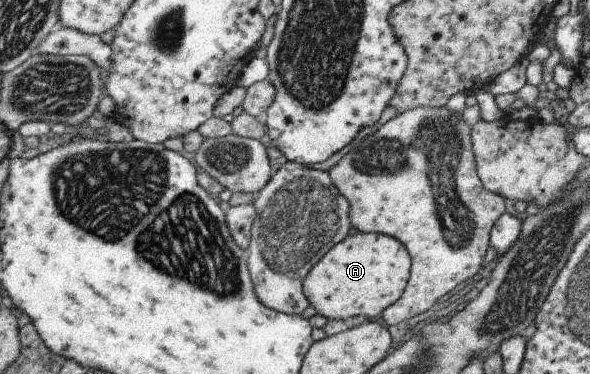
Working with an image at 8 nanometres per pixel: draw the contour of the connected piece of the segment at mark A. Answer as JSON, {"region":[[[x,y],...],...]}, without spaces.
{"region":[[[354,231],[310,272],[305,294],[317,313],[330,319],[374,318],[402,299],[408,287],[413,258],[396,237]]]}

